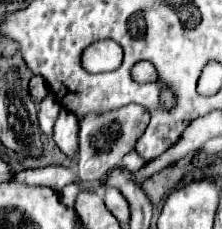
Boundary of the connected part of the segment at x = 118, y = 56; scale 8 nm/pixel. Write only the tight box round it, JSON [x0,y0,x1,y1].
[82,39,122,73]

